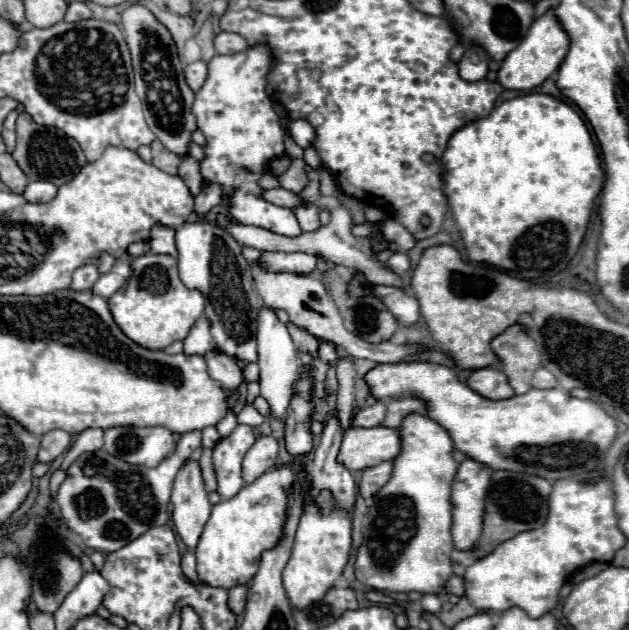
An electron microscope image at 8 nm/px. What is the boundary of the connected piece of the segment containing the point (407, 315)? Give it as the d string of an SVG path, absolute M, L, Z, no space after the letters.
M374 286L372 292L386 304L386 308L390 308L390 312L396 316L396 320L402 326L412 328L420 322L420 318L422 318L420 304L410 290L406 292L396 286Z

